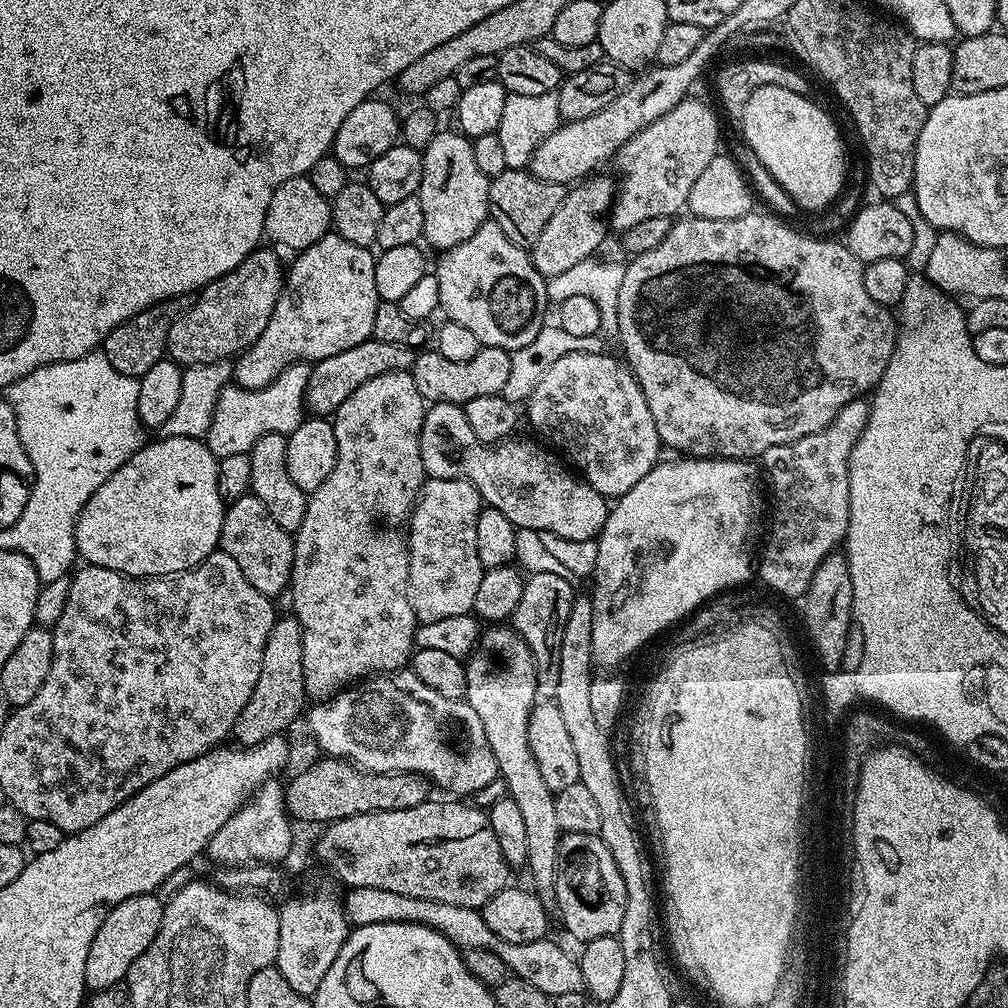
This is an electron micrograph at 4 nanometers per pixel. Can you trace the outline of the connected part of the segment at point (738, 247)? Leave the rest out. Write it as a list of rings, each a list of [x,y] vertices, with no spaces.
[[[753,210],[742,218],[729,220],[707,220],[697,216],[688,220],[677,219],[670,234],[666,234],[666,238],[662,238],[654,250],[646,250],[646,254],[631,257],[624,270],[616,303],[616,332],[624,347],[623,359],[640,383],[663,447],[677,448],[680,451],[677,453],[688,458],[751,461],[763,457],[770,446],[789,444],[830,426],[842,406],[867,397],[875,389],[896,349],[897,317],[895,320],[889,309],[870,298],[864,281],[864,265],[858,258],[854,258],[854,254],[850,254],[847,243],[840,241],[839,244],[836,238],[809,236],[803,230],[795,232],[791,223],[775,215],[767,215],[763,216],[759,210]]]

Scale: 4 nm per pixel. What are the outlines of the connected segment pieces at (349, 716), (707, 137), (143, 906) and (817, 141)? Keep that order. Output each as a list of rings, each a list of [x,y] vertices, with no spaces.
[[[397,670],[394,672],[385,672],[383,674],[373,674],[339,692],[335,696],[325,699],[323,702],[316,702],[308,712],[308,728],[312,731],[312,736],[316,739],[316,744],[321,748],[323,755],[328,758],[338,760],[348,760],[361,768],[364,772],[377,772],[378,774],[390,774],[391,772],[416,772],[419,776],[427,778],[433,785],[445,788],[445,793],[451,794],[456,798],[471,797],[473,792],[482,790],[482,786],[487,786],[489,782],[498,779],[497,760],[490,750],[490,742],[486,742],[486,730],[482,730],[482,718],[474,714],[467,699],[455,700],[454,698],[445,698],[443,694],[438,694],[438,690],[430,690],[422,678],[415,676],[410,670]]]
[[[686,98],[674,110],[662,114],[658,122],[646,126],[630,142],[626,142],[614,157],[614,165],[620,171],[618,176],[618,191],[610,209],[610,224],[617,233],[630,230],[630,226],[638,226],[638,222],[646,222],[646,218],[659,216],[675,217],[679,208],[683,209],[690,198],[690,189],[694,181],[710,166],[712,159],[721,151],[720,148],[720,120],[721,117],[712,113],[708,104],[700,100]]]
[[[150,892],[131,896],[126,902],[118,902],[118,906],[106,914],[106,922],[98,926],[98,934],[94,934],[94,942],[90,942],[90,954],[86,954],[85,989],[115,988],[127,977],[130,966],[134,966],[150,942],[154,942],[162,926],[165,901],[158,897]]]
[[[762,86],[750,94],[744,107],[742,117],[744,123],[743,143],[758,154],[762,166],[774,174],[774,178],[790,194],[792,199],[805,213],[822,212],[830,204],[836,203],[846,183],[846,167],[844,168],[844,140],[836,129],[836,124],[812,101],[802,94],[794,94],[794,90],[782,90],[782,86]]]

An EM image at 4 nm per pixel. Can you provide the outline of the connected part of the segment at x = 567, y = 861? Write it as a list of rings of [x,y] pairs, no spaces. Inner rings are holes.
[[[566,832],[561,835],[558,846],[558,870],[556,871],[556,908],[564,919],[564,928],[579,942],[594,938],[616,936],[622,926],[622,914],[626,914],[626,882],[614,862],[614,854],[598,834],[574,834]]]

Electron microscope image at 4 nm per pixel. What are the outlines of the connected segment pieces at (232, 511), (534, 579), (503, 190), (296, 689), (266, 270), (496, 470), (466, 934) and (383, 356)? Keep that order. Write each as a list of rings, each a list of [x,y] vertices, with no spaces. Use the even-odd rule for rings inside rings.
[[[243,496],[225,507],[218,548],[219,551],[230,554],[234,562],[238,562],[242,574],[246,574],[246,582],[250,582],[250,586],[254,586],[254,590],[264,596],[276,598],[283,588],[285,591],[291,585],[294,562],[293,533],[282,530],[282,526],[278,526],[274,518],[270,518],[266,506],[262,506],[256,496]]]
[[[532,574],[524,581],[522,598],[510,617],[511,627],[530,646],[530,654],[536,667],[536,695],[540,698],[555,697],[558,690],[558,650],[562,647],[562,630],[566,618],[570,618],[570,606],[574,599],[573,581],[556,574]]]
[[[507,168],[502,174],[489,179],[488,215],[491,220],[498,222],[498,226],[502,226],[502,234],[506,234],[506,238],[510,238],[510,242],[521,246],[530,246],[536,241],[538,234],[542,234],[542,229],[546,227],[546,222],[550,222],[550,218],[554,215],[554,210],[558,210],[558,206],[562,206],[565,191],[565,185],[539,180],[539,178],[532,175],[531,171],[523,168]]]
[[[294,616],[281,617],[271,628],[266,640],[262,668],[254,684],[254,691],[232,727],[233,741],[239,747],[252,747],[260,745],[266,738],[285,733],[285,729],[297,718],[306,695],[301,626]]]
[[[257,247],[237,268],[200,289],[192,309],[170,326],[167,359],[181,366],[216,363],[235,357],[260,337],[270,314],[274,314],[286,275],[285,265],[280,265],[281,253],[264,247]]]
[[[433,403],[424,413],[424,429],[420,435],[424,475],[434,480],[468,480],[481,492],[483,503],[506,514],[516,529],[558,534],[558,538],[570,538],[574,542],[596,540],[608,517],[609,501],[583,478],[577,479],[573,469],[555,451],[544,453],[534,441],[516,439],[484,444],[474,434],[474,430],[470,430],[470,422],[466,422],[461,405]]]
[[[353,888],[347,893],[348,897],[343,897],[342,903],[344,905],[344,914],[348,918],[349,925],[361,928],[362,926],[374,926],[375,924],[421,924],[427,928],[433,928],[438,934],[445,936],[450,943],[455,944],[457,948],[463,950],[466,948],[473,948],[474,950],[491,950],[494,954],[498,954],[498,958],[502,958],[502,962],[506,962],[509,973],[511,975],[522,978],[526,982],[530,982],[530,986],[538,986],[538,990],[542,990],[542,994],[553,998],[559,996],[568,996],[570,994],[581,994],[585,991],[585,979],[582,978],[582,970],[579,961],[572,955],[572,957],[558,944],[552,941],[552,938],[545,938],[538,942],[506,942],[502,938],[498,938],[498,934],[494,934],[494,930],[490,930],[490,926],[486,926],[484,921],[484,914],[481,909],[467,908],[466,906],[450,906],[450,902],[434,902],[426,898],[410,898],[410,894],[394,894],[394,890],[378,890],[377,888]]]
[[[371,338],[358,342],[358,346],[350,346],[342,354],[334,354],[325,360],[315,361],[311,365],[312,373],[308,379],[308,394],[306,397],[306,408],[313,417],[328,418],[370,378],[378,374],[390,374],[391,372],[407,372],[415,362],[417,353],[405,344],[394,342],[382,342]]]

